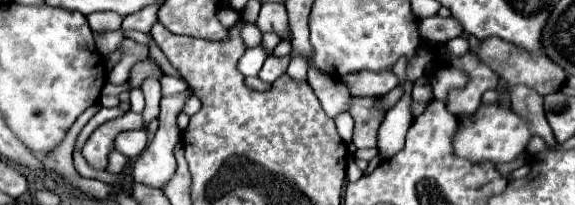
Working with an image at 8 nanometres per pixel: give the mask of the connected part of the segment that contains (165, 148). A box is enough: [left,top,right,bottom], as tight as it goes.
[131,89,191,189]

